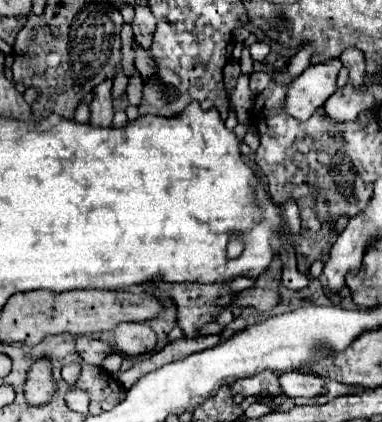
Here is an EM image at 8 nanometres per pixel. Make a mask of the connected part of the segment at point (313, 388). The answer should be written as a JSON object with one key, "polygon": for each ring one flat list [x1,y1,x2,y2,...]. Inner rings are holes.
{"polygon":[[283,372,279,376,279,384,283,388,285,396,319,396,325,392,325,382,321,376,307,374,307,372]]}

